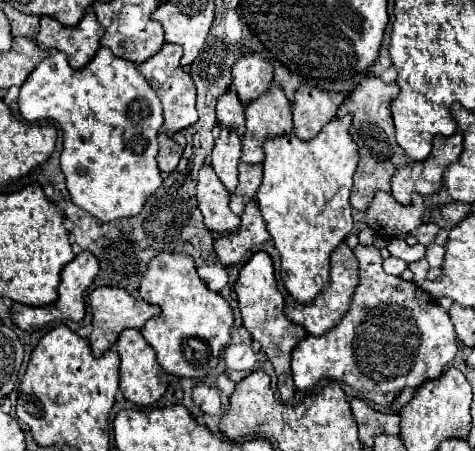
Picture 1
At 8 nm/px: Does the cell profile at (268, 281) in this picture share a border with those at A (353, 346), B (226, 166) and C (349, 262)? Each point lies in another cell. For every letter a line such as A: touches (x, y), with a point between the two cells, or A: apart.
A: touches (290, 361)
B: apart
C: touches (292, 321)

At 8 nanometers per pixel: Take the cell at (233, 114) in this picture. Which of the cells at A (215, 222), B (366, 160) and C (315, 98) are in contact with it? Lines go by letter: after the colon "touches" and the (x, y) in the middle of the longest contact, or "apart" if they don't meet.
A: apart
B: apart
C: apart

